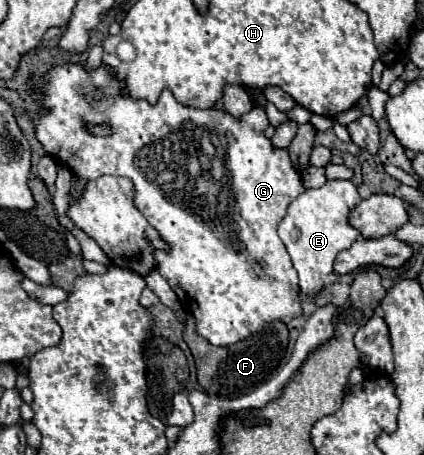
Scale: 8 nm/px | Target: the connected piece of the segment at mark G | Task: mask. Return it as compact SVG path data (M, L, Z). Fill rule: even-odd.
M71 64L71 66L63 66L63 68L53 68L47 74L47 96L43 106L47 108L47 116L41 116L35 124L37 124L37 140L43 144L43 148L47 150L49 156L59 158L63 164L67 164L77 176L85 178L85 180L95 180L103 174L113 174L113 176L127 176L133 180L135 184L135 204L141 210L141 214L149 220L149 224L161 234L161 238L171 246L171 254L155 254L157 260L157 270L161 272L161 276L169 282L169 286L173 288L173 292L177 294L177 298L181 300L181 304L195 316L197 320L197 332L209 340L215 346L229 346L235 344L247 336L251 336L253 332L261 330L267 322L273 320L289 320L293 316L301 314L301 304L299 304L299 284L297 284L297 272L291 264L291 258L283 246L283 242L277 236L277 226L279 220L283 220L283 212L285 208L291 204L291 200L295 200L305 188L301 186L301 174L297 174L293 170L293 164L289 160L289 154L283 150L275 150L271 146L271 142L265 136L265 128L269 126L269 120L265 116L265 110L261 108L253 108L251 112L247 112L241 118L233 118L227 112L221 112L217 108L209 108L209 110L199 110L199 108L189 108L189 106L181 106L175 96L169 90L163 90L157 104L151 106L145 100L133 100L123 96L123 84L113 80L111 74L107 72L105 66L99 66L93 72L85 72L83 66L79 64ZM83 122L91 122L91 124L107 124L111 126L113 134L111 136L91 136L83 130Z

